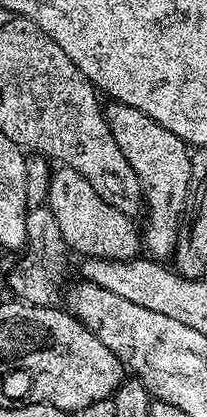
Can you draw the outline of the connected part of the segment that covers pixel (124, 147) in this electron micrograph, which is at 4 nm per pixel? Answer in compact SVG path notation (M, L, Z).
M117 101L107 104L104 107L104 118L110 124L112 137L116 137L120 153L128 157L128 165L136 169L136 177L140 177L144 215L147 218L146 231L144 227L145 250L159 261L169 260L178 248L178 228L186 210L191 152L188 145L180 137L176 137L176 133L164 129L164 125L159 123L151 123L148 116L140 113L140 109L132 109Z

